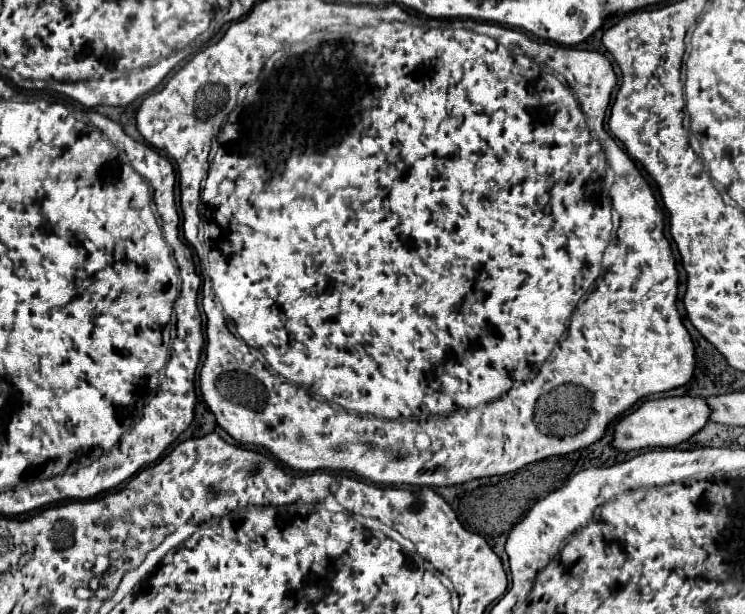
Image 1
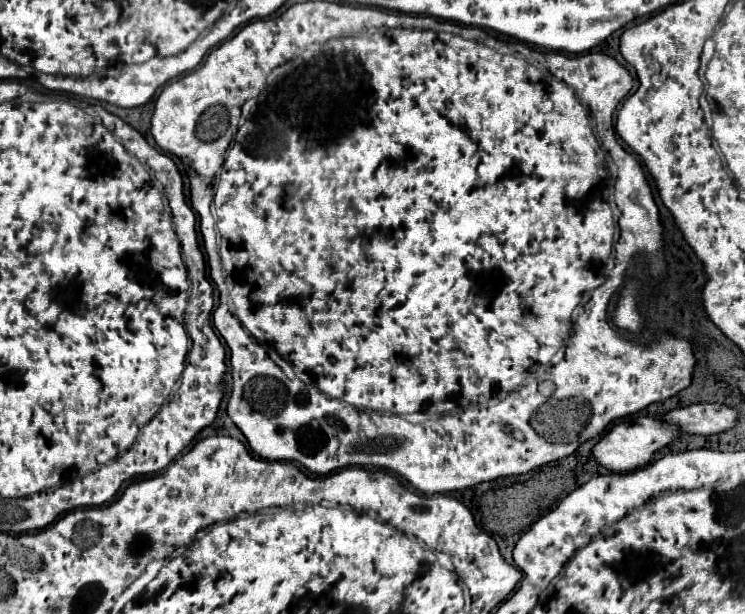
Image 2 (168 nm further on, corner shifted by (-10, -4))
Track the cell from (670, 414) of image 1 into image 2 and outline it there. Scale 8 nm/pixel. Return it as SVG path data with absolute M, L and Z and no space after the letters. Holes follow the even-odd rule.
M638 417L638 421L634 423L620 423L616 427L612 427L594 447L592 447L592 455L594 459L606 467L612 473L622 473L622 471L632 471L636 467L646 465L652 455L666 447L672 439L676 439L680 435L680 429L674 425L666 425L654 417Z

